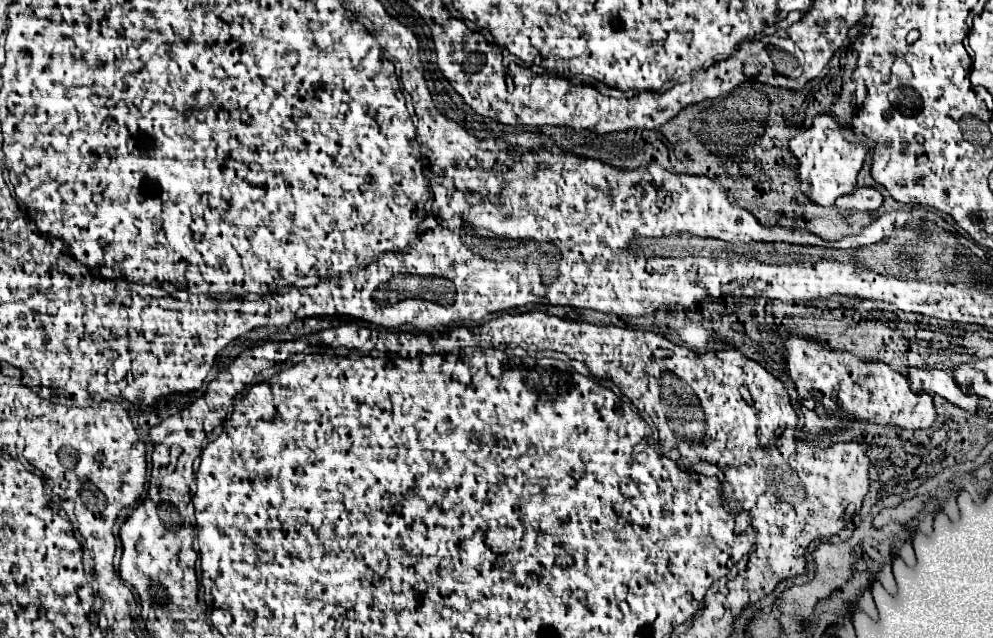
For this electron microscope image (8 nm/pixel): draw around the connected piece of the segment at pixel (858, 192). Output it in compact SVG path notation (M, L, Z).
M855 186L851 194L835 200L839 212L843 210L859 210L859 212L873 212L883 204L883 194L873 186Z

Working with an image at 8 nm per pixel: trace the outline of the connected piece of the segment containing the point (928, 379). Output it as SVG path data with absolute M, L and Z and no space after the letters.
M909 368L909 384L911 384L911 390L917 390L917 384L921 390L929 392L929 394L937 394L937 396L943 396L945 400L961 406L963 410L969 410L969 412L975 412L977 408L977 396L973 394L965 394L961 390L961 386L943 370L937 370L937 368Z

